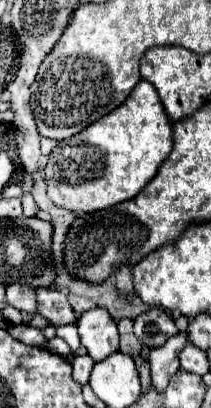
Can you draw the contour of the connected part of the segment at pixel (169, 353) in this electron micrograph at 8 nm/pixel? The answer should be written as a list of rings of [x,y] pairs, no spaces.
[[[180,332],[178,336],[174,336],[164,346],[152,348],[148,362],[152,366],[152,386],[156,388],[156,392],[164,392],[166,384],[170,382],[170,376],[174,376],[174,372],[180,368],[180,364],[178,364],[178,352],[184,346],[186,346],[184,332]]]

